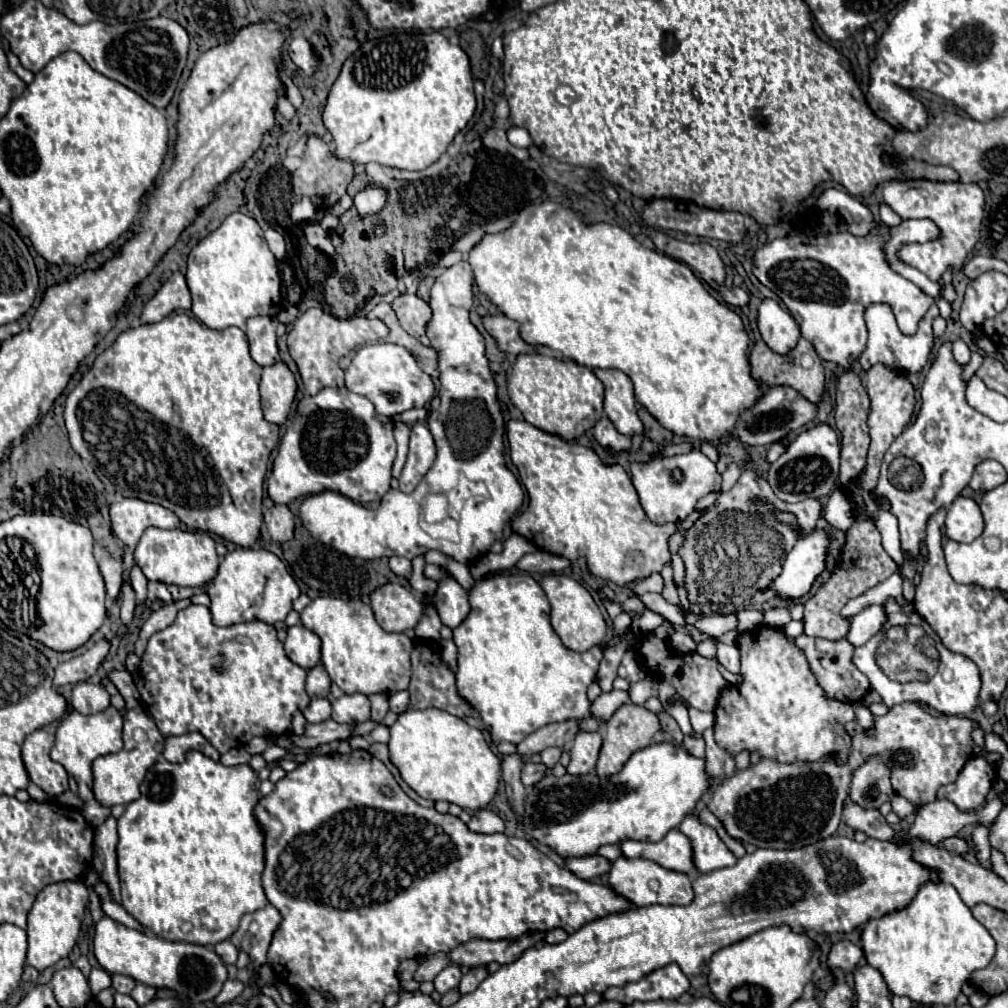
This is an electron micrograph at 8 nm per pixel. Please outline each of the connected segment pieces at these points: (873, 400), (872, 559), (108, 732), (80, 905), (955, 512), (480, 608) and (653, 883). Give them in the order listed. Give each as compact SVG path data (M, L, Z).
M876 364L868 370L868 376L866 376L866 388L868 388L868 396L870 396L870 418L868 418L868 424L870 424L870 438L872 438L872 444L870 444L870 450L868 450L868 464L864 468L864 474L860 478L860 484L864 490L874 490L876 488L876 482L878 482L878 470L880 470L880 464L882 464L882 458L888 450L888 446L894 442L894 438L906 428L906 424L910 422L912 418L912 412L914 412L914 386L910 384L910 380L906 378L906 374L902 374L900 370L896 368L890 368L890 366L884 366L884 364Z
M868 516L856 518L854 524L846 530L846 540L842 546L842 554L836 560L834 572L818 588L818 592L814 596L810 596L810 600L804 602L804 622L806 622L804 632L808 636L820 636L820 638L828 638L828 640L844 638L844 634L848 634L848 622L850 622L850 618L842 618L842 614L840 614L840 610L844 608L844 602L868 592L870 588L874 588L880 582L884 582L892 572L896 572L896 568L898 566L894 564L894 560L882 548L882 538L880 538L880 532L876 530L876 524L872 522L872 518L868 518Z
M110 706L104 712L90 714L90 716L82 716L80 712L70 712L66 718L62 718L62 722L58 726L56 744L54 744L54 748L58 748L58 760L56 762L60 762L66 768L66 772L72 774L74 780L78 782L78 796L84 802L82 814L84 814L86 822L90 826L100 826L111 815L111 810L102 806L102 804L98 804L96 798L92 796L90 766L98 756L122 750L122 714L118 714L114 706Z
M72 880L72 882L56 882L46 886L30 914L28 914L28 958L26 962L34 966L36 970L44 970L52 964L56 964L60 958L66 958L70 950L74 948L78 934L80 934L80 924L84 918L84 910L88 904L88 888L82 880Z
M958 498L960 500L954 500L954 504L946 512L946 534L956 542L972 542L984 530L982 514L972 498Z
M494 574L494 576L486 576L486 578L480 578L474 582L474 586L468 590L468 600L470 600L470 614L468 618L454 630L454 644L458 646L458 670L456 670L456 686L458 686L458 692L460 696L470 702L480 718L488 724L490 728L490 736L492 736L492 742L498 744L498 742L512 742L512 744L518 744L522 742L528 734L536 732L538 728L550 724L550 722L562 722L562 720L568 720L568 718L574 718L580 722L582 730L598 730L598 722L592 718L590 714L590 700L586 698L586 688L592 684L592 680L596 678L596 672L598 672L598 666L600 666L600 660L602 660L602 648L600 646L594 646L590 648L588 652L582 652L582 654L576 654L572 650L568 650L560 638L556 636L552 624L550 624L550 604L546 600L546 594L544 590L540 588L540 584L528 576L528 574Z
M618 858L612 864L612 870L608 874L608 884L610 888L626 898L632 906L652 906L652 904L690 904L694 898L690 878L682 872L672 872L662 866L658 866L652 860L630 860L630 858Z

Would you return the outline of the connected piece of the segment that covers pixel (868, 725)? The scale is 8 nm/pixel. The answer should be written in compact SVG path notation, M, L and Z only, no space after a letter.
M854 704L854 712L856 712L856 718L858 718L862 730L872 736L872 730L874 730L874 714L866 706L858 706L858 704Z

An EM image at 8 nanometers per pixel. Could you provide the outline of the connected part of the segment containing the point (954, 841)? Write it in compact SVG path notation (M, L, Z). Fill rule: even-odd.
M954 836L954 838L948 838L948 840L944 840L942 844L938 844L940 848L946 848L946 850L950 850L950 852L954 852L954 854L964 854L966 852L966 842L962 840L962 838L958 838L958 836Z

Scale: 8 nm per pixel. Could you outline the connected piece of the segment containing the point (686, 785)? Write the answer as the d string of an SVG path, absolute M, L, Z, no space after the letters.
M668 742L652 744L634 752L618 774L600 778L596 772L584 776L552 776L546 774L540 782L526 788L524 814L518 818L524 832L536 840L540 846L550 848L560 858L580 858L594 856L600 846L620 844L624 840L662 840L668 830L678 828L686 814L690 814L700 800L700 796L710 788L710 780L704 772L704 760L690 756L682 746L672 746Z

